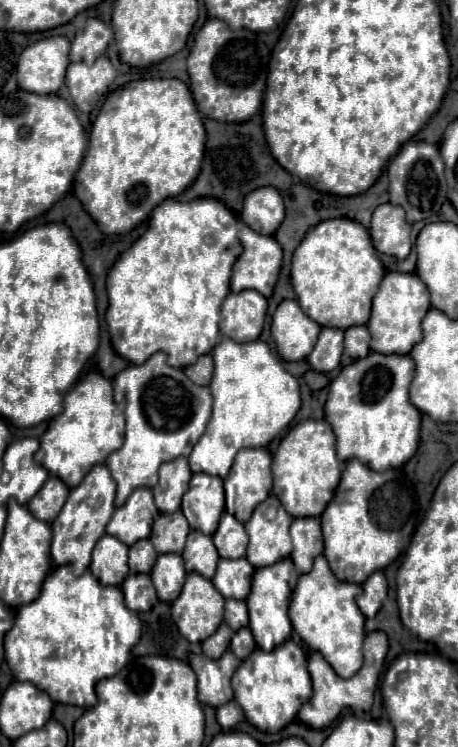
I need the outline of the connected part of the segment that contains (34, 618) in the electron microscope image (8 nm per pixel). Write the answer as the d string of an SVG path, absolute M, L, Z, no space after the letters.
M58 567L52 571L42 583L40 595L36 601L22 605L16 613L14 627L8 631L4 641L6 661L18 681L28 681L38 689L50 693L56 703L78 705L78 707L94 707L96 691L94 685L104 677L114 677L130 659L132 647L140 639L140 619L138 613L126 609L122 591L118 587L106 587L94 581L90 571L74 577L66 567Z

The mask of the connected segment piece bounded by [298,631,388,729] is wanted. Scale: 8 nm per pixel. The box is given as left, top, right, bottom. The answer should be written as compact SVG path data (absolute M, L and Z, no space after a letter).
M372 631L366 635L364 639L364 665L362 669L350 677L350 679L342 679L336 675L336 671L330 667L330 663L316 651L310 655L308 661L308 671L314 683L314 697L302 705L298 719L312 727L312 729L326 729L328 725L332 725L344 711L352 711L356 715L366 715L372 709L372 699L374 699L374 691L376 691L376 683L378 683L378 675L384 669L384 659L388 653L388 637L384 631Z

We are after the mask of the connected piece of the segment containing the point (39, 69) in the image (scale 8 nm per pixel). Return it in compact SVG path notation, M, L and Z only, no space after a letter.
M62 35L28 45L22 51L16 69L20 89L40 95L56 93L66 79L66 69L70 65L68 53L70 41Z

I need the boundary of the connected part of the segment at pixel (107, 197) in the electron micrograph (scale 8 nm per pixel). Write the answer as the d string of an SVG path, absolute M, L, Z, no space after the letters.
M140 79L110 93L92 125L86 157L76 173L74 193L102 233L128 233L146 221L152 209L168 197L180 195L200 173L206 131L202 115L186 83L180 79Z

